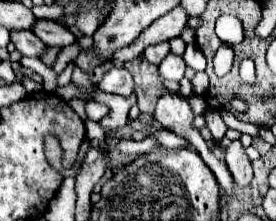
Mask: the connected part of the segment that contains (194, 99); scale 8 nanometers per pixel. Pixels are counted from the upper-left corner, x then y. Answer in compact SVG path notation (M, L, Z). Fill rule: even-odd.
M194 92L189 96L189 106L191 106L195 116L205 114L205 110L207 110L207 104L203 95L199 95Z

